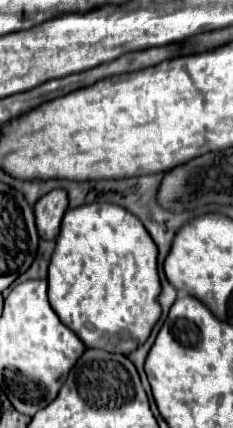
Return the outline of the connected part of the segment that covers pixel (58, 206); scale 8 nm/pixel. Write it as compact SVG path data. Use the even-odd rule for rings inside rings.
M53 189L35 203L35 217L41 239L55 239L59 235L59 225L65 211L67 211L67 193L63 189Z

